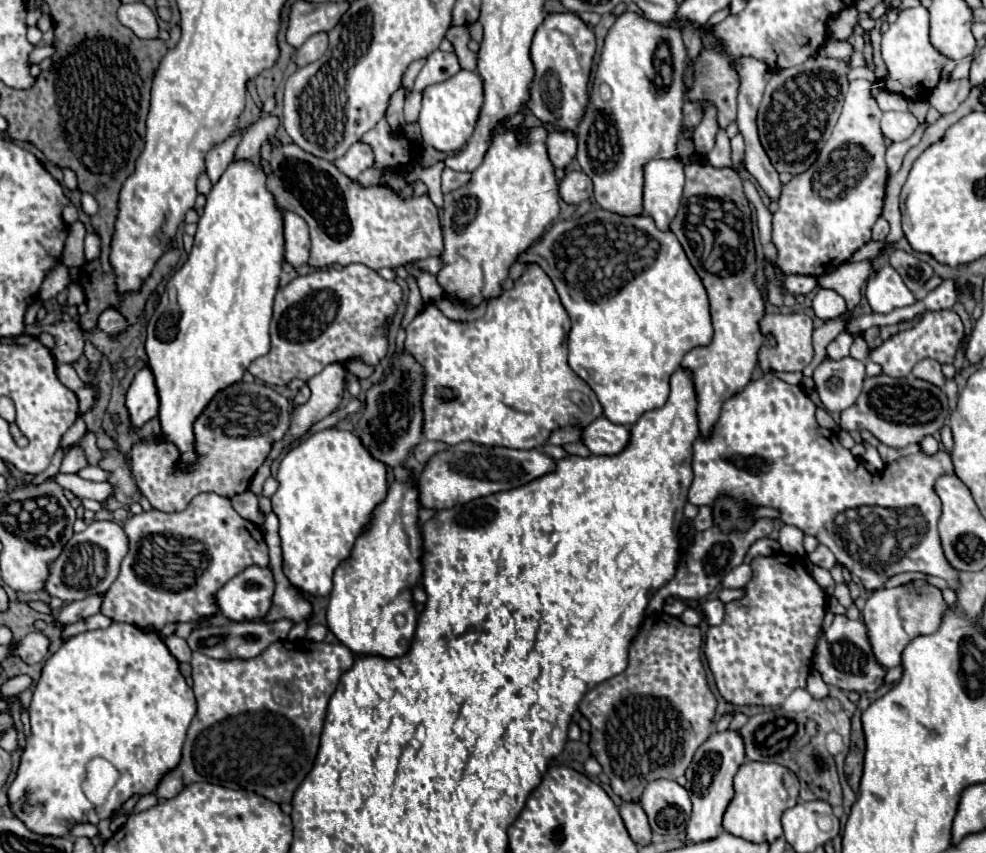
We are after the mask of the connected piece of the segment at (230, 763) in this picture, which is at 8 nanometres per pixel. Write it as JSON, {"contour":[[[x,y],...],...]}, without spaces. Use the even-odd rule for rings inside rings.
{"contour":[[[276,641],[254,659],[220,661],[208,659],[208,655],[192,653],[192,689],[198,709],[186,733],[182,759],[160,779],[156,795],[160,799],[170,799],[190,783],[208,781],[228,789],[252,791],[274,803],[288,803],[314,765],[330,695],[336,691],[340,675],[348,671],[352,663],[354,655],[348,647],[324,641]]]}

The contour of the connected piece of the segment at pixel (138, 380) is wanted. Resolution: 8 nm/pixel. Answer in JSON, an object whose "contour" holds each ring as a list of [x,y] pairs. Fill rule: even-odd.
{"contour":[[[144,367],[136,373],[126,395],[126,407],[130,411],[134,427],[140,427],[142,423],[158,415],[160,399],[156,399],[156,383],[152,379],[150,367]]]}

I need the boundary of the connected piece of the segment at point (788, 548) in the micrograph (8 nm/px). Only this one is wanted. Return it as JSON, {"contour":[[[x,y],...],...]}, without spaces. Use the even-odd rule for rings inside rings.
{"contour":[[[784,525],[778,535],[781,550],[788,555],[799,555],[798,557],[803,557],[805,554],[803,539],[804,533],[792,525]]]}

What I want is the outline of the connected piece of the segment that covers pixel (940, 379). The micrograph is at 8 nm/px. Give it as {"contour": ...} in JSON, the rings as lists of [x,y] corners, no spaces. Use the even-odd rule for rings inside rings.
{"contour":[[[922,359],[920,363],[916,363],[916,367],[912,369],[914,377],[918,379],[924,379],[924,381],[930,381],[938,387],[944,387],[944,381],[946,377],[942,375],[940,371],[940,363],[936,363],[936,359]]]}

